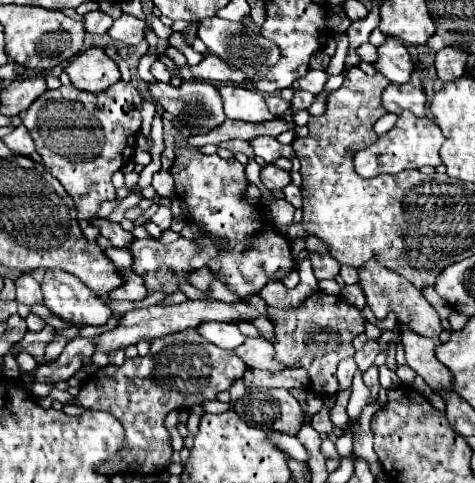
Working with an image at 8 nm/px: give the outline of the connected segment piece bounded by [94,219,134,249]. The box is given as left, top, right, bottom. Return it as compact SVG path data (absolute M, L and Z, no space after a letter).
M94 219L94 221L100 227L100 235L106 237L112 243L112 247L120 247L120 249L122 247L128 247L130 245L130 239L134 239L132 233L124 231L118 223L108 223L104 219Z

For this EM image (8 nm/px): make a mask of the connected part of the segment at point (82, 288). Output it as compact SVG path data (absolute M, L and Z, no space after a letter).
M46 271L42 281L44 305L60 319L74 325L106 325L110 305L82 281L64 271Z

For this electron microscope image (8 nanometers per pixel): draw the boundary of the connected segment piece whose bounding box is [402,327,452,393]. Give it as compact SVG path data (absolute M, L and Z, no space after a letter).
M402 327L402 345L406 351L408 365L434 389L434 391L452 391L452 379L450 369L442 365L436 355L434 347L440 343L440 339L428 339L422 335L416 335L408 327Z

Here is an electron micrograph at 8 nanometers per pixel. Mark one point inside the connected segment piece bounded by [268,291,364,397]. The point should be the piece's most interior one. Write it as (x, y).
(318, 335)

